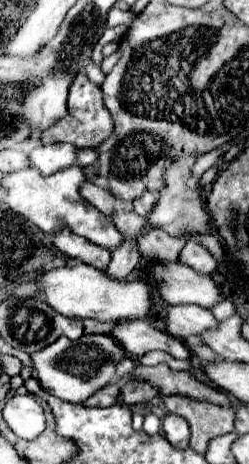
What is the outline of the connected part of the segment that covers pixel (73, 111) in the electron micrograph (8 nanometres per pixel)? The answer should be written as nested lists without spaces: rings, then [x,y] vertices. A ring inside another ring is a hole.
[[[78,73],[68,91],[68,115],[62,117],[58,123],[54,123],[54,127],[48,127],[42,133],[42,143],[48,145],[48,143],[66,141],[66,143],[74,143],[80,149],[98,147],[104,139],[110,137],[112,131],[114,131],[114,121],[102,101],[100,87],[96,83],[92,83],[84,73]]]

